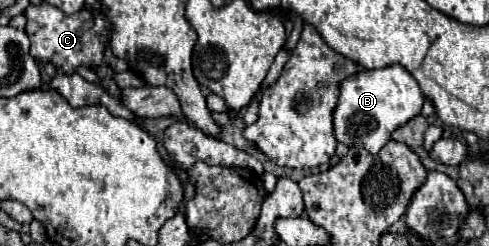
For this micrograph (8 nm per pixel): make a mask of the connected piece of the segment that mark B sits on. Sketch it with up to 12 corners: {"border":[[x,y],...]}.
{"border":[[401,65],[341,83],[337,141],[377,155],[421,115],[425,95]]}

